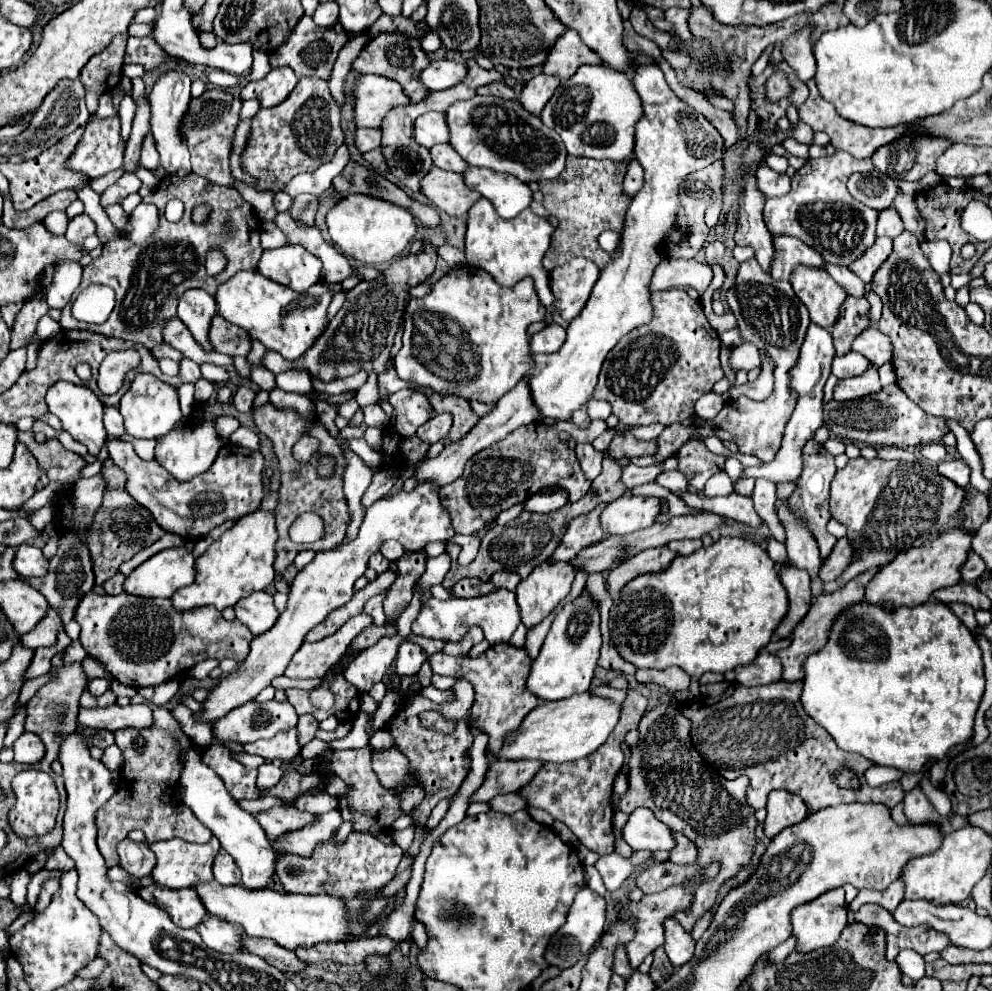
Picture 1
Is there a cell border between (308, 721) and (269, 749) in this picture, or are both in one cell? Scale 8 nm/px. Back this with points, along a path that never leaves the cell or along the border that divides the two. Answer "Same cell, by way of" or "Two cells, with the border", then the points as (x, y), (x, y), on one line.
Two cells, with the border (296, 727), (299, 731), (302, 747)

